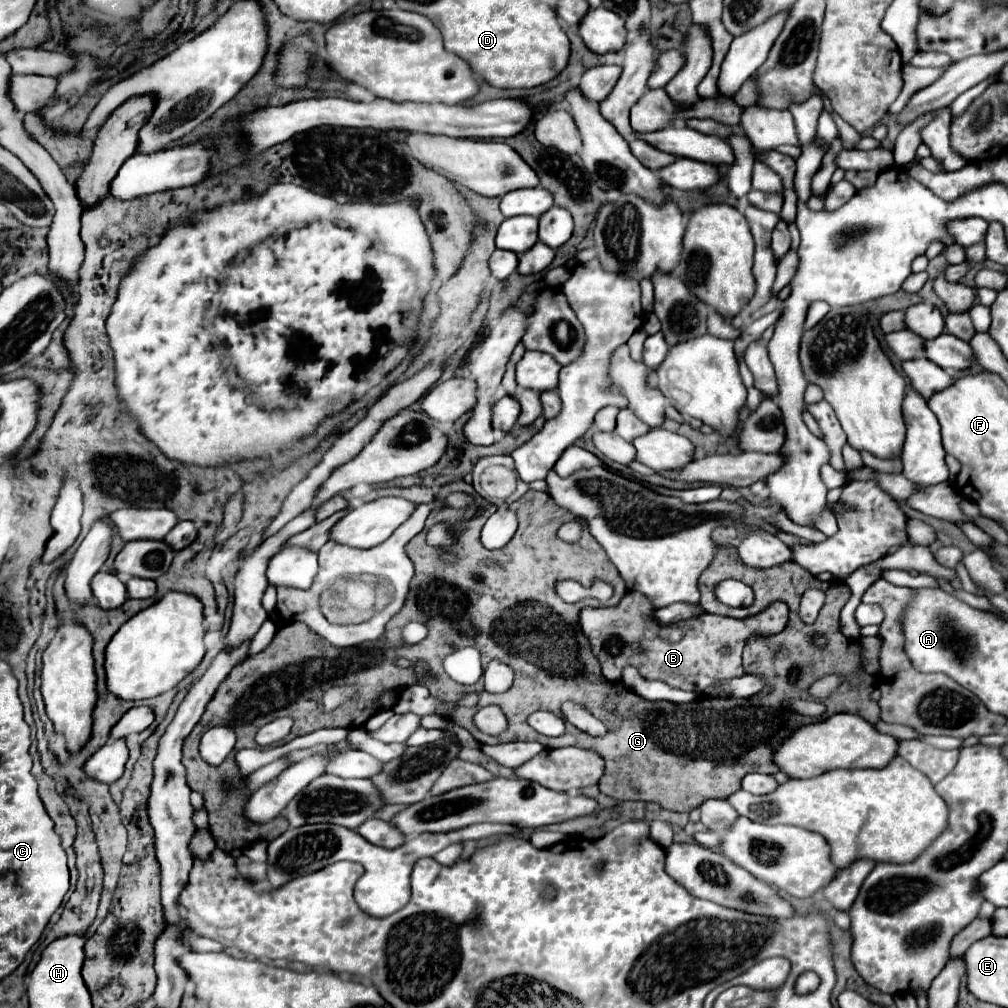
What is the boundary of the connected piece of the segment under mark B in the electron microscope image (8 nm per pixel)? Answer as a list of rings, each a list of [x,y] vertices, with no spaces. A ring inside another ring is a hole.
[[[629,591],[615,607],[581,609],[579,613],[581,631],[589,639],[591,649],[603,667],[605,679],[619,681],[621,669],[627,665],[633,665],[647,679],[659,679],[669,683],[671,687],[695,691],[697,695],[717,697],[713,683],[717,679],[743,675],[741,651],[747,645],[747,641],[755,635],[769,637],[771,629],[783,629],[787,623],[789,607],[783,601],[773,601],[761,613],[745,617],[745,619],[703,613],[689,621],[679,621],[677,625],[659,625],[651,613],[653,613],[651,603],[647,603],[647,599],[637,591]],[[633,643],[643,645],[647,653],[635,655],[631,651]],[[723,645],[733,647],[731,655],[719,653],[719,647]]]

